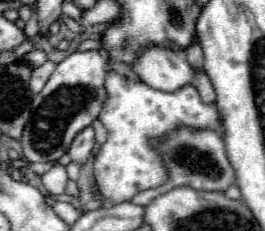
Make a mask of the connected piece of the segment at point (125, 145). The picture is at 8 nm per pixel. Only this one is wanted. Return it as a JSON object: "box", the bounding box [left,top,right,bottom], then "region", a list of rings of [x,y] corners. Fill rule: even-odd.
{"box":[94,71,220,203],"region":[[[116,71],[106,73],[106,101],[102,105],[100,121],[108,131],[106,143],[94,157],[94,177],[100,193],[110,203],[130,201],[136,193],[158,187],[168,181],[168,167],[160,151],[152,145],[154,139],[166,137],[178,127],[190,129],[220,129],[220,111],[216,103],[204,103],[194,85],[186,85],[174,93],[158,91],[142,81],[128,79]]]}

